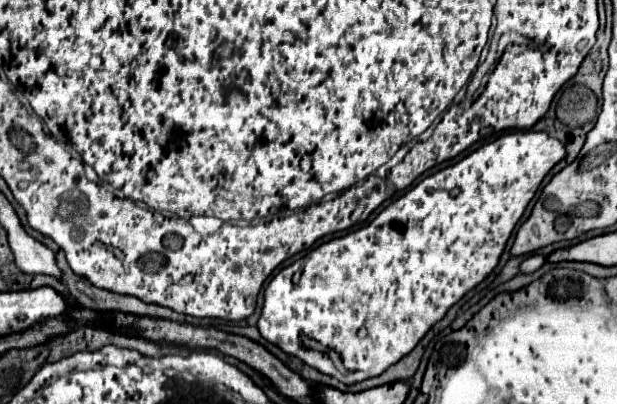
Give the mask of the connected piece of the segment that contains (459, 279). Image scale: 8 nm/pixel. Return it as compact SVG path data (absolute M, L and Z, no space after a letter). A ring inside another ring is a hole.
M544 131L506 133L478 147L458 163L424 177L384 207L368 225L330 239L284 267L264 291L264 307L258 319L260 335L284 353L302 359L324 375L336 377L344 385L378 377L408 355L454 303L496 269L516 223L536 195L542 179L564 157L564 145ZM300 333L318 341L324 349L336 351L342 359L342 369L336 369L326 353L304 349Z

